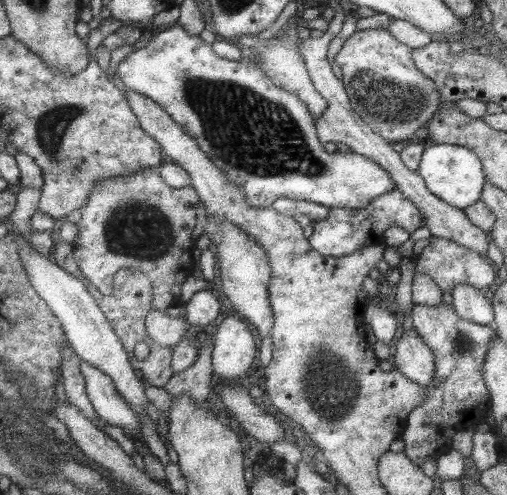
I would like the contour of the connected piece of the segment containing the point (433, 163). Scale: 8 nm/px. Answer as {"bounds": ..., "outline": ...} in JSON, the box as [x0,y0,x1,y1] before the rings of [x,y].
{"bounds":[416,143,486,210],"outline":[[[438,143],[423,148],[416,172],[433,195],[460,210],[480,199],[486,181],[479,158],[472,150],[460,145]]]}

